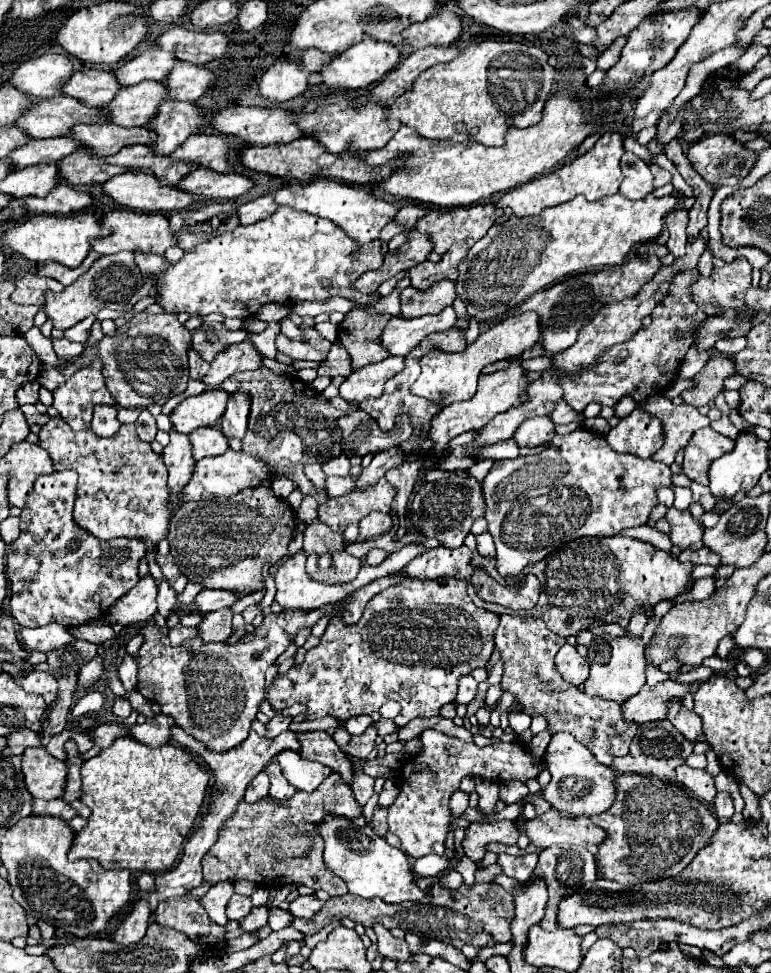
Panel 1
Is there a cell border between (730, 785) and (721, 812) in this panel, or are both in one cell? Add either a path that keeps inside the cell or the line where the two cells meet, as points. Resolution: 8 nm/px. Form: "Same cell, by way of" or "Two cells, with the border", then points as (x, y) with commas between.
Two cells, with the border (717, 791), (726, 791), (728, 792), (728, 794), (730, 794), (732, 800), (734, 801), (735, 812)

